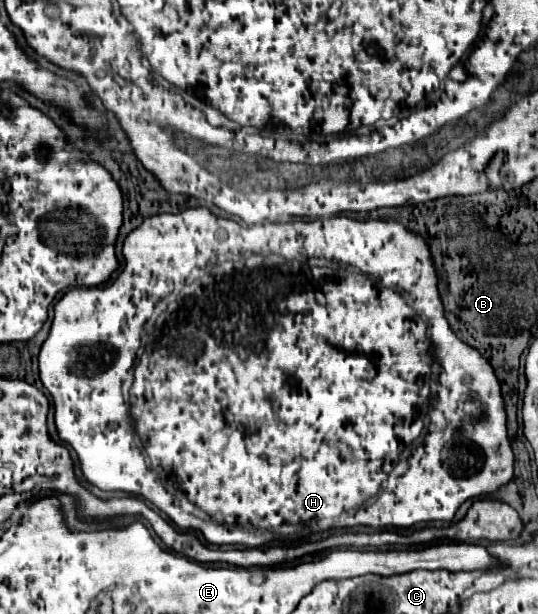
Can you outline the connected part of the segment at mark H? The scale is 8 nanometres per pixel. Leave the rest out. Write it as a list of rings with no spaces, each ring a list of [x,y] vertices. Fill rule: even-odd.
[[[193,207],[193,209],[185,209],[185,211],[183,211],[183,213],[177,213],[177,215],[171,215],[171,213],[163,213],[163,215],[155,215],[155,217],[149,217],[149,219],[145,219],[145,221],[143,221],[143,223],[141,223],[141,227],[137,227],[137,229],[135,229],[135,231],[131,231],[131,233],[129,233],[129,235],[127,235],[127,239],[125,239],[125,247],[123,247],[123,255],[125,255],[125,269],[123,269],[123,271],[121,271],[121,273],[119,273],[119,275],[117,275],[117,279],[115,279],[115,281],[113,281],[113,283],[111,283],[111,285],[107,285],[107,287],[99,287],[99,289],[69,289],[69,291],[67,291],[67,293],[65,293],[65,295],[63,295],[63,297],[61,297],[61,299],[59,299],[59,301],[57,301],[57,305],[55,305],[55,307],[53,307],[53,309],[55,309],[55,317],[53,317],[53,325],[51,325],[51,333],[49,333],[49,337],[47,337],[47,341],[45,341],[45,343],[43,343],[43,347],[41,347],[41,353],[39,353],[39,371],[41,371],[41,381],[43,381],[43,385],[45,385],[45,389],[47,389],[47,391],[49,391],[49,393],[51,393],[51,397],[53,397],[53,403],[55,403],[55,425],[57,425],[57,431],[59,431],[59,437],[61,437],[61,439],[63,439],[63,441],[67,441],[67,443],[69,443],[69,445],[71,445],[71,447],[73,447],[73,449],[75,449],[75,451],[77,451],[77,455],[79,455],[79,461],[81,461],[81,469],[83,469],[83,475],[85,475],[85,477],[87,477],[87,481],[89,481],[89,483],[93,483],[93,485],[97,485],[97,487],[99,487],[99,489],[103,489],[103,491],[123,491],[123,493],[131,493],[131,495],[139,495],[139,497],[143,497],[143,499],[147,499],[147,501],[151,501],[151,503],[153,503],[153,505],[157,505],[157,507],[159,507],[159,509],[161,509],[161,511],[163,511],[163,513],[165,513],[165,515],[167,515],[167,517],[169,517],[169,519],[171,519],[171,521],[173,521],[173,523],[175,523],[175,525],[177,525],[177,527],[179,527],[179,529],[193,529],[193,531],[201,531],[201,533],[203,533],[203,537],[205,537],[205,539],[207,539],[207,541],[209,541],[209,543],[213,543],[213,545],[245,545],[245,547],[261,547],[261,545],[277,545],[277,543],[279,543],[279,541],[291,541],[291,539],[295,539],[295,537],[291,537],[291,535],[297,535],[297,537],[301,537],[301,535],[307,535],[307,533],[311,533],[311,527],[313,527],[313,529],[315,529],[315,525],[317,525],[317,529],[315,529],[315,531],[327,531],[327,529],[331,529],[331,527],[355,527],[355,525],[367,525],[367,527],[373,527],[373,529],[383,529],[383,527],[411,527],[411,525],[415,525],[415,523],[421,523],[421,521],[451,521],[451,519],[453,519],[453,515],[455,515],[455,511],[457,511],[457,509],[459,509],[459,505],[461,505],[461,503],[463,503],[463,501],[467,501],[467,499],[471,499],[471,497],[479,497],[479,495],[483,495],[483,493],[493,493],[493,491],[495,491],[495,489],[499,489],[499,487],[501,487],[501,485],[505,485],[505,483],[507,483],[507,481],[509,481],[509,479],[511,479],[511,477],[513,477],[513,451],[511,451],[511,445],[509,445],[509,441],[507,441],[507,427],[505,427],[505,421],[507,421],[507,417],[505,417],[505,405],[503,405],[503,399],[501,399],[501,389],[499,389],[499,381],[497,381],[497,379],[495,379],[495,373],[493,373],[493,369],[491,369],[491,365],[489,365],[489,363],[487,363],[487,361],[485,361],[485,359],[483,359],[483,357],[481,357],[481,355],[479,355],[479,351],[477,351],[477,349],[473,349],[473,347],[469,347],[469,345],[465,345],[465,343],[463,343],[463,341],[459,341],[459,339],[457,339],[457,337],[455,337],[455,335],[453,335],[453,331],[451,331],[451,329],[449,329],[449,324],[448,324],[448,321],[447,321],[447,319],[445,319],[445,315],[444,315],[444,309],[443,309],[443,305],[442,305],[442,302],[441,302],[441,301],[439,301],[439,293],[437,293],[437,275],[435,275],[435,269],[433,269],[433,261],[431,261],[431,255],[429,255],[429,247],[427,247],[427,243],[425,243],[425,241],[423,241],[423,239],[421,239],[421,237],[419,237],[419,235],[415,235],[415,233],[411,233],[411,231],[407,231],[407,229],[405,229],[405,227],[403,227],[403,225],[399,225],[399,223],[393,223],[393,221],[355,221],[355,219],[349,219],[349,217],[335,217],[335,219],[325,219],[325,221],[321,221],[321,219],[317,219],[317,221],[293,221],[293,223],[273,223],[273,225],[261,225],[261,227],[257,227],[257,229],[255,229],[255,227],[245,227],[245,225],[239,225],[239,223],[235,223],[235,221],[231,221],[231,219],[221,219],[221,217],[215,217],[215,215],[213,215],[213,213],[211,213],[211,211],[207,211],[207,209],[205,209],[205,207]],[[283,249],[293,249],[293,251],[299,251],[299,253],[301,253],[301,255],[302,255],[302,256],[303,256],[303,257],[304,257],[304,256],[305,256],[305,257],[307,257],[307,258],[310,258],[310,257],[315,257],[315,258],[317,258],[317,259],[329,259],[329,261],[331,261],[331,263],[332,263],[332,269],[329,269],[329,267],[327,267],[327,265],[311,265],[311,263],[301,263],[301,261],[297,261],[297,259],[285,259],[285,257],[281,257],[281,255],[271,255],[271,257],[269,257],[269,255],[270,255],[270,254],[271,254],[271,251],[283,251]],[[177,283],[181,283],[181,287],[179,287],[179,295],[177,295],[177,297],[171,297],[171,301],[169,301],[169,303],[167,303],[167,301],[165,301],[165,305],[163,305],[163,303],[161,303],[161,307],[159,307],[159,311],[157,311],[157,315],[155,315],[155,329],[157,329],[157,325],[159,325],[159,327],[161,327],[161,331],[159,331],[159,337],[157,337],[157,339],[155,339],[155,337],[153,337],[153,339],[143,339],[143,333],[145,333],[145,319],[149,319],[149,315],[153,315],[153,307],[157,307],[157,303],[159,303],[159,301],[161,301],[161,299],[163,299],[163,297],[165,297],[165,295],[169,295],[169,291],[173,291],[173,287],[175,287],[175,285],[177,285]],[[389,285],[397,285],[397,289],[399,289],[399,291],[401,291],[401,293],[403,293],[403,295],[407,295],[407,299],[409,299],[409,307],[407,307],[407,303],[405,303],[405,301],[403,301],[403,297],[401,297],[401,295],[399,295],[399,291],[395,291],[395,289],[393,289],[393,287],[389,287]],[[411,307],[413,307],[413,309],[415,309],[415,311],[417,311],[417,313],[423,313],[423,316],[424,316],[424,315],[425,315],[425,319],[426,319],[426,321],[427,321],[427,323],[425,323],[425,321],[421,321],[421,319],[417,319],[417,315],[415,315],[415,311],[413,311],[413,309],[411,309]],[[135,361],[137,361],[137,365],[133,365],[133,371],[135,371],[135,383],[133,383],[133,389],[131,389],[131,403],[128,403],[128,402],[125,402],[125,400],[124,400],[124,399],[123,399],[123,397],[122,397],[122,394],[121,394],[121,391],[122,391],[122,385],[123,385],[123,383],[124,383],[124,379],[125,379],[125,369],[126,369],[126,368],[125,368],[125,367],[126,367],[126,366],[128,366],[128,369],[129,369],[129,370],[131,370],[131,366],[132,366],[132,365],[131,365],[131,364],[132,364],[132,363],[135,363]],[[429,371],[431,371],[431,373],[430,373],[430,376],[429,376],[429,377],[430,377],[430,379],[431,379],[431,381],[432,381],[432,382],[433,382],[433,383],[435,383],[435,384],[430,384],[430,387],[431,387],[431,389],[429,389],[429,383],[427,383],[427,381],[425,381],[425,383],[419,383],[419,379],[423,379],[423,377],[427,377],[427,375],[429,375]],[[465,375],[467,375],[467,377],[469,377],[469,381],[463,381],[463,377],[465,377]],[[479,401],[481,401],[481,405],[483,405],[483,409],[485,409],[485,417],[481,417],[481,419],[479,419],[479,417],[477,417],[477,415],[475,415],[475,407],[479,407]],[[427,411],[429,411],[429,419],[433,419],[433,413],[435,413],[435,415],[437,415],[437,419],[435,419],[435,421],[433,421],[433,427],[429,427],[429,435],[425,435],[425,439],[421,439],[421,441],[419,441],[419,445],[417,445],[417,437],[423,437],[423,435],[421,435],[421,433],[423,433],[423,415],[427,415]],[[469,417],[471,417],[471,419],[473,419],[473,427],[471,427],[471,429],[467,429],[467,427],[465,427],[465,421],[469,421]],[[405,449],[406,449],[406,450],[407,450],[407,451],[408,451],[408,452],[409,452],[409,454],[410,454],[410,455],[409,455],[409,458],[408,458],[408,460],[407,460],[407,461],[404,461],[404,460],[402,460],[402,455],[401,455],[401,453],[403,453],[403,451],[405,451]]]

